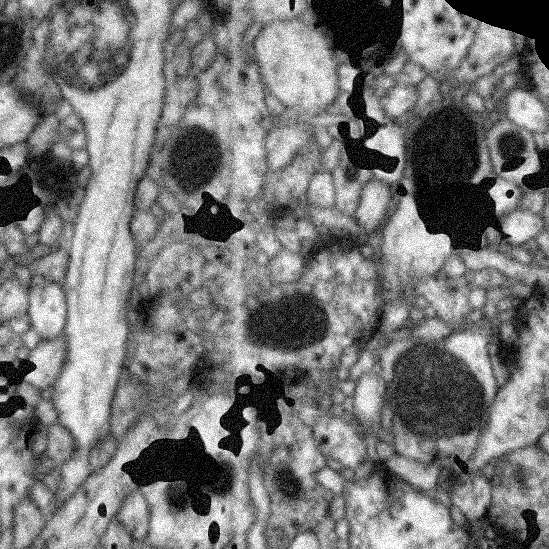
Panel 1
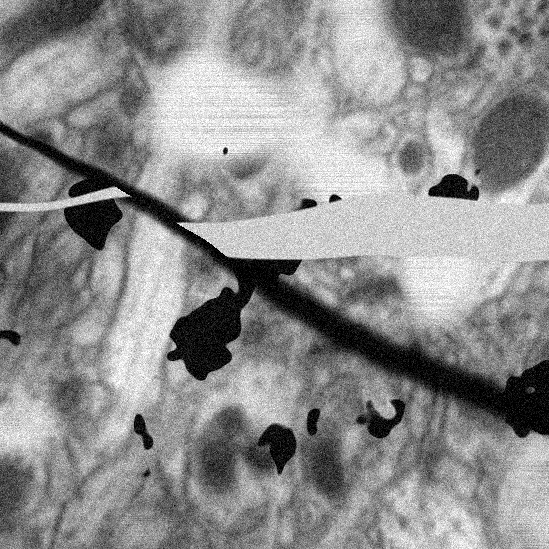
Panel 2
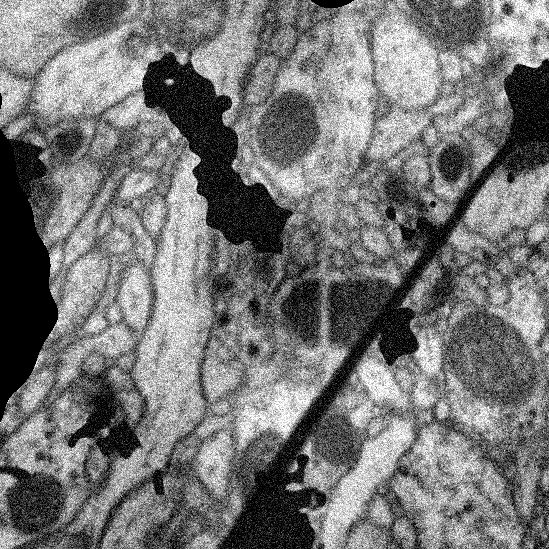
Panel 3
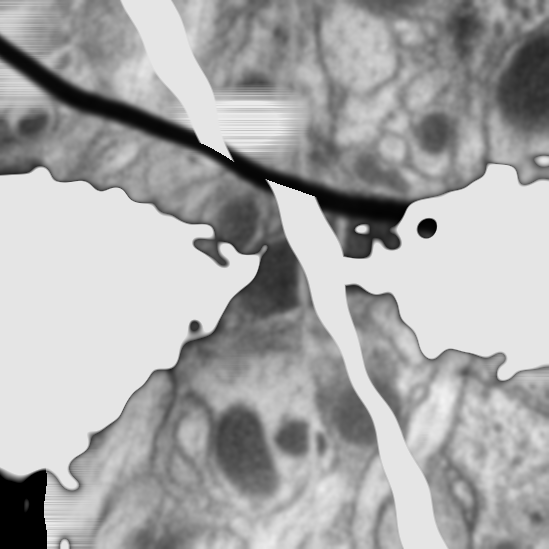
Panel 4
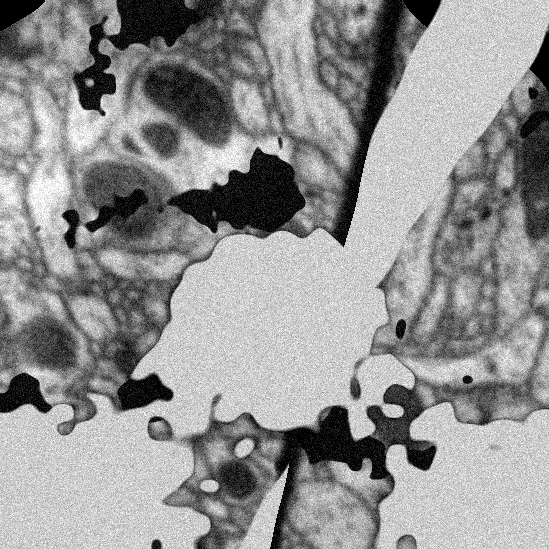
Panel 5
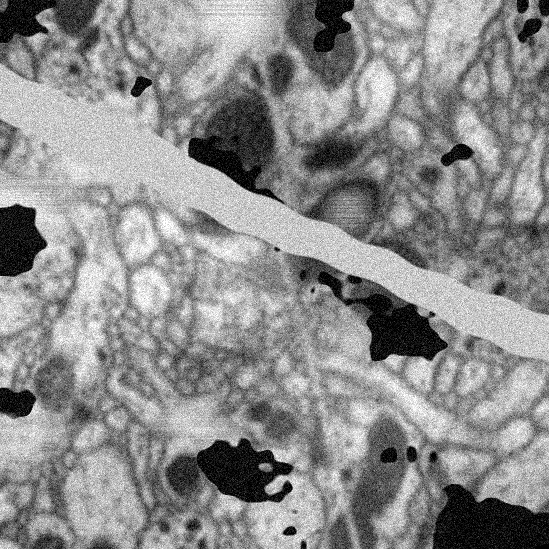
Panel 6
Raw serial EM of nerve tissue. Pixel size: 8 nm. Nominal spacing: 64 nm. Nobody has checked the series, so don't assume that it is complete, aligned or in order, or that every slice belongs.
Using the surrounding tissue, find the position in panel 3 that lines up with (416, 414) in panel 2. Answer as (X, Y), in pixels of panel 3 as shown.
(422, 397)

